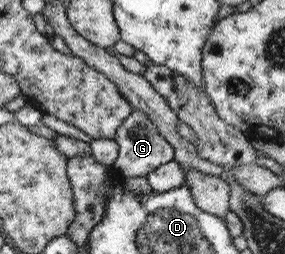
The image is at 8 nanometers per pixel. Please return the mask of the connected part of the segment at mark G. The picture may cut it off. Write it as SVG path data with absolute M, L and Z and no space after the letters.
M140 113L131 115L117 130L115 141L119 145L119 154L111 166L111 170L120 173L124 180L138 175L148 175L153 169L174 159L174 148L166 138L157 130L149 126L148 121Z

